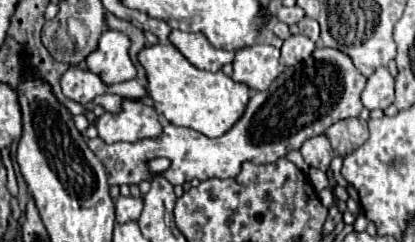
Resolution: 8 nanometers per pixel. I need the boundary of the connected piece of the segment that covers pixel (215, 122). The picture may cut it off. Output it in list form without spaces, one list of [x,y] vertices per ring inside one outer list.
[[[156,43],[156,45],[144,47],[138,53],[138,61],[146,69],[148,95],[154,101],[154,109],[158,113],[162,113],[172,125],[196,129],[196,131],[204,133],[206,137],[220,137],[222,133],[226,133],[226,129],[230,129],[234,125],[234,121],[238,121],[238,117],[242,117],[242,113],[246,109],[246,103],[248,103],[248,85],[232,81],[222,71],[212,73],[212,71],[200,71],[200,69],[196,69],[172,43]]]

